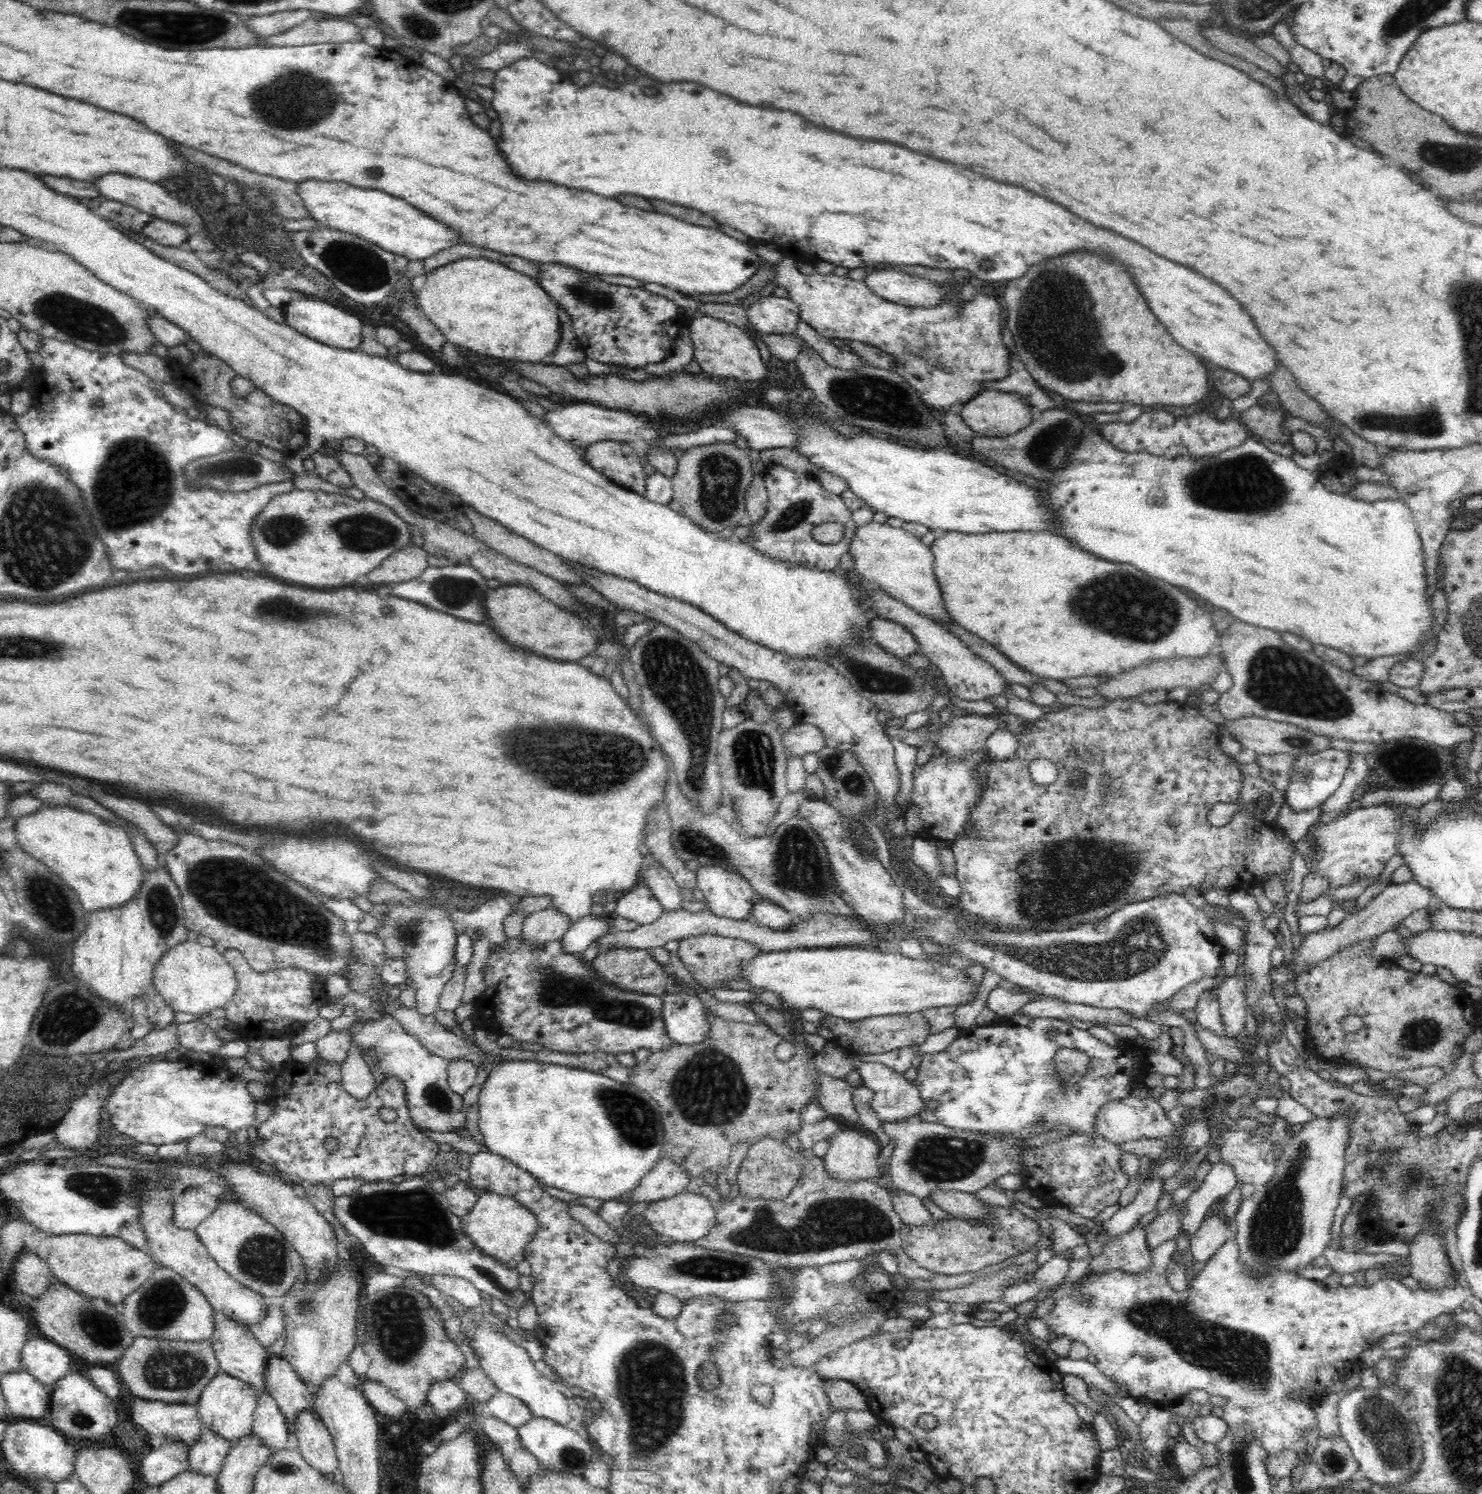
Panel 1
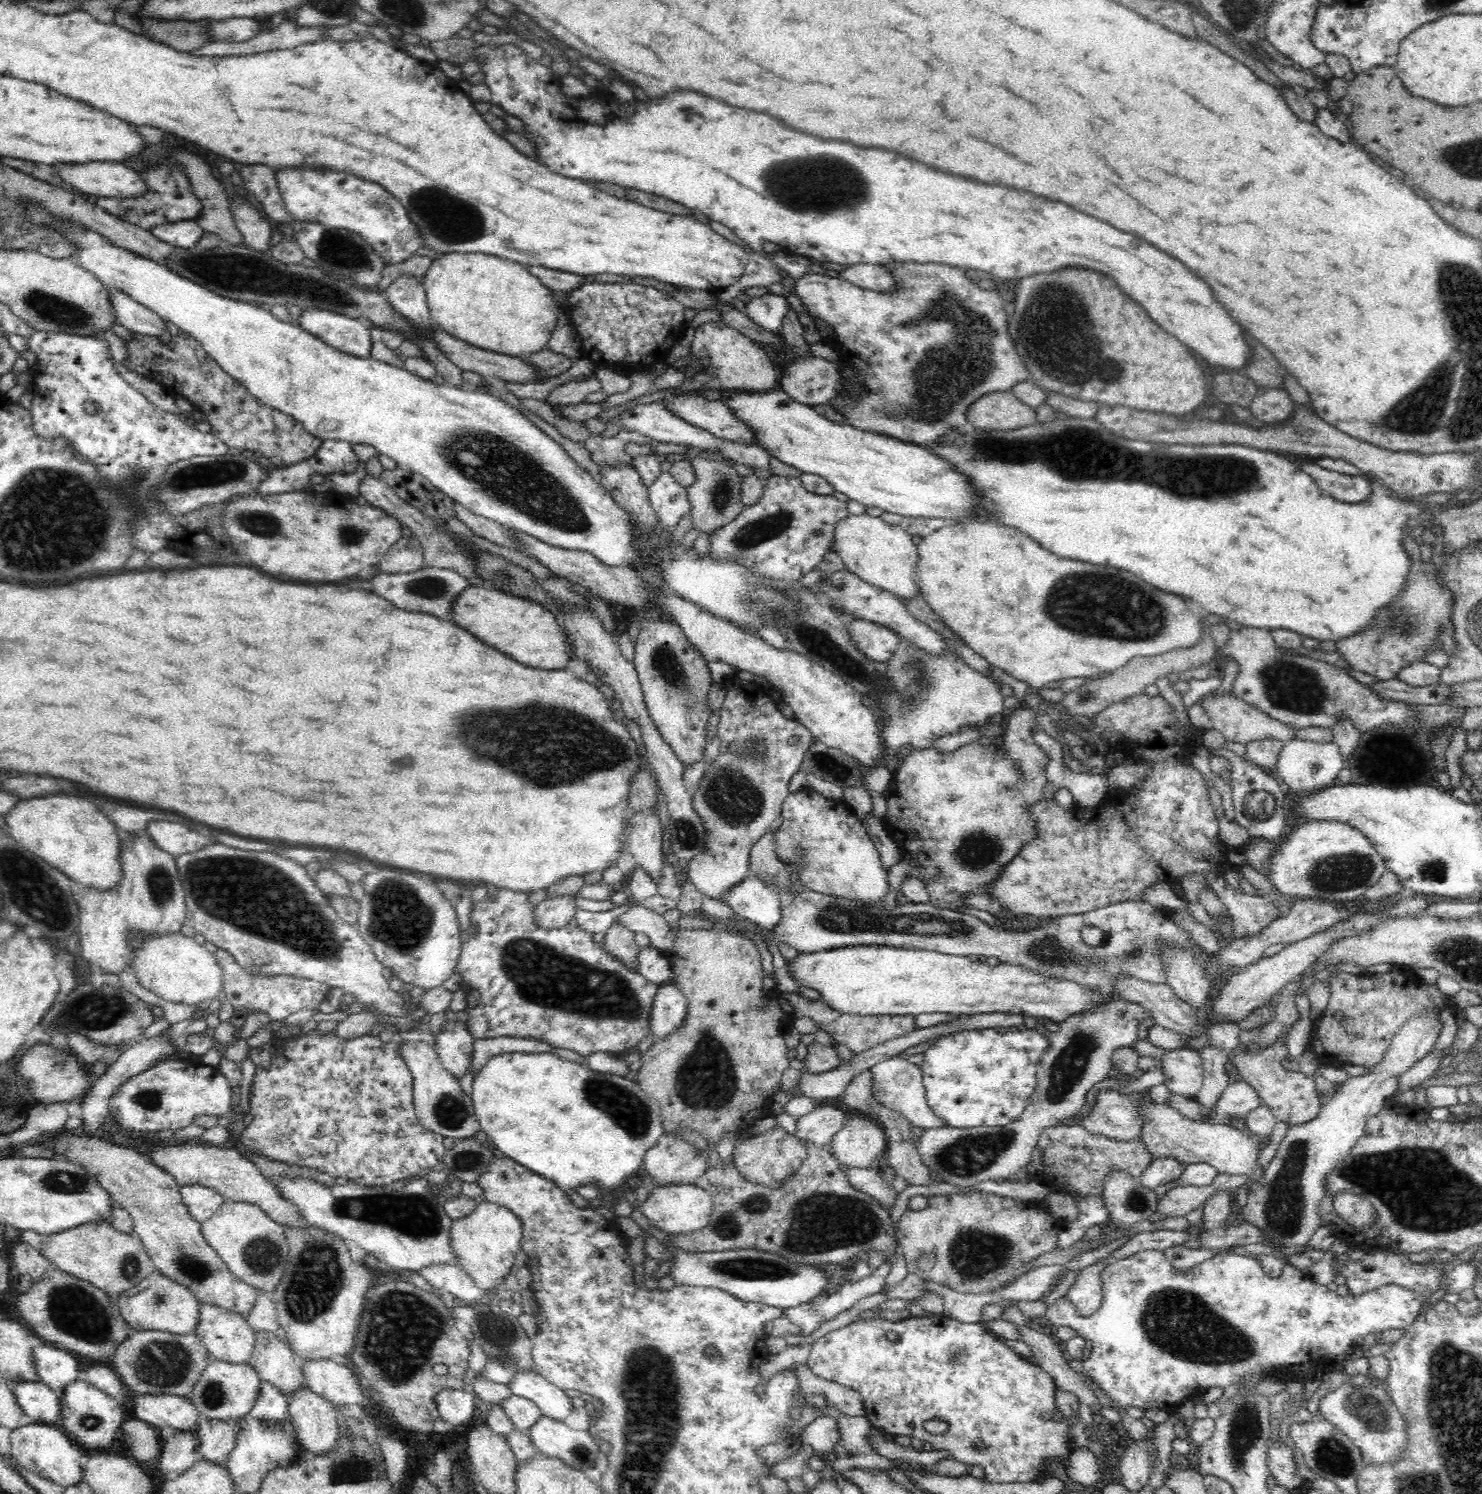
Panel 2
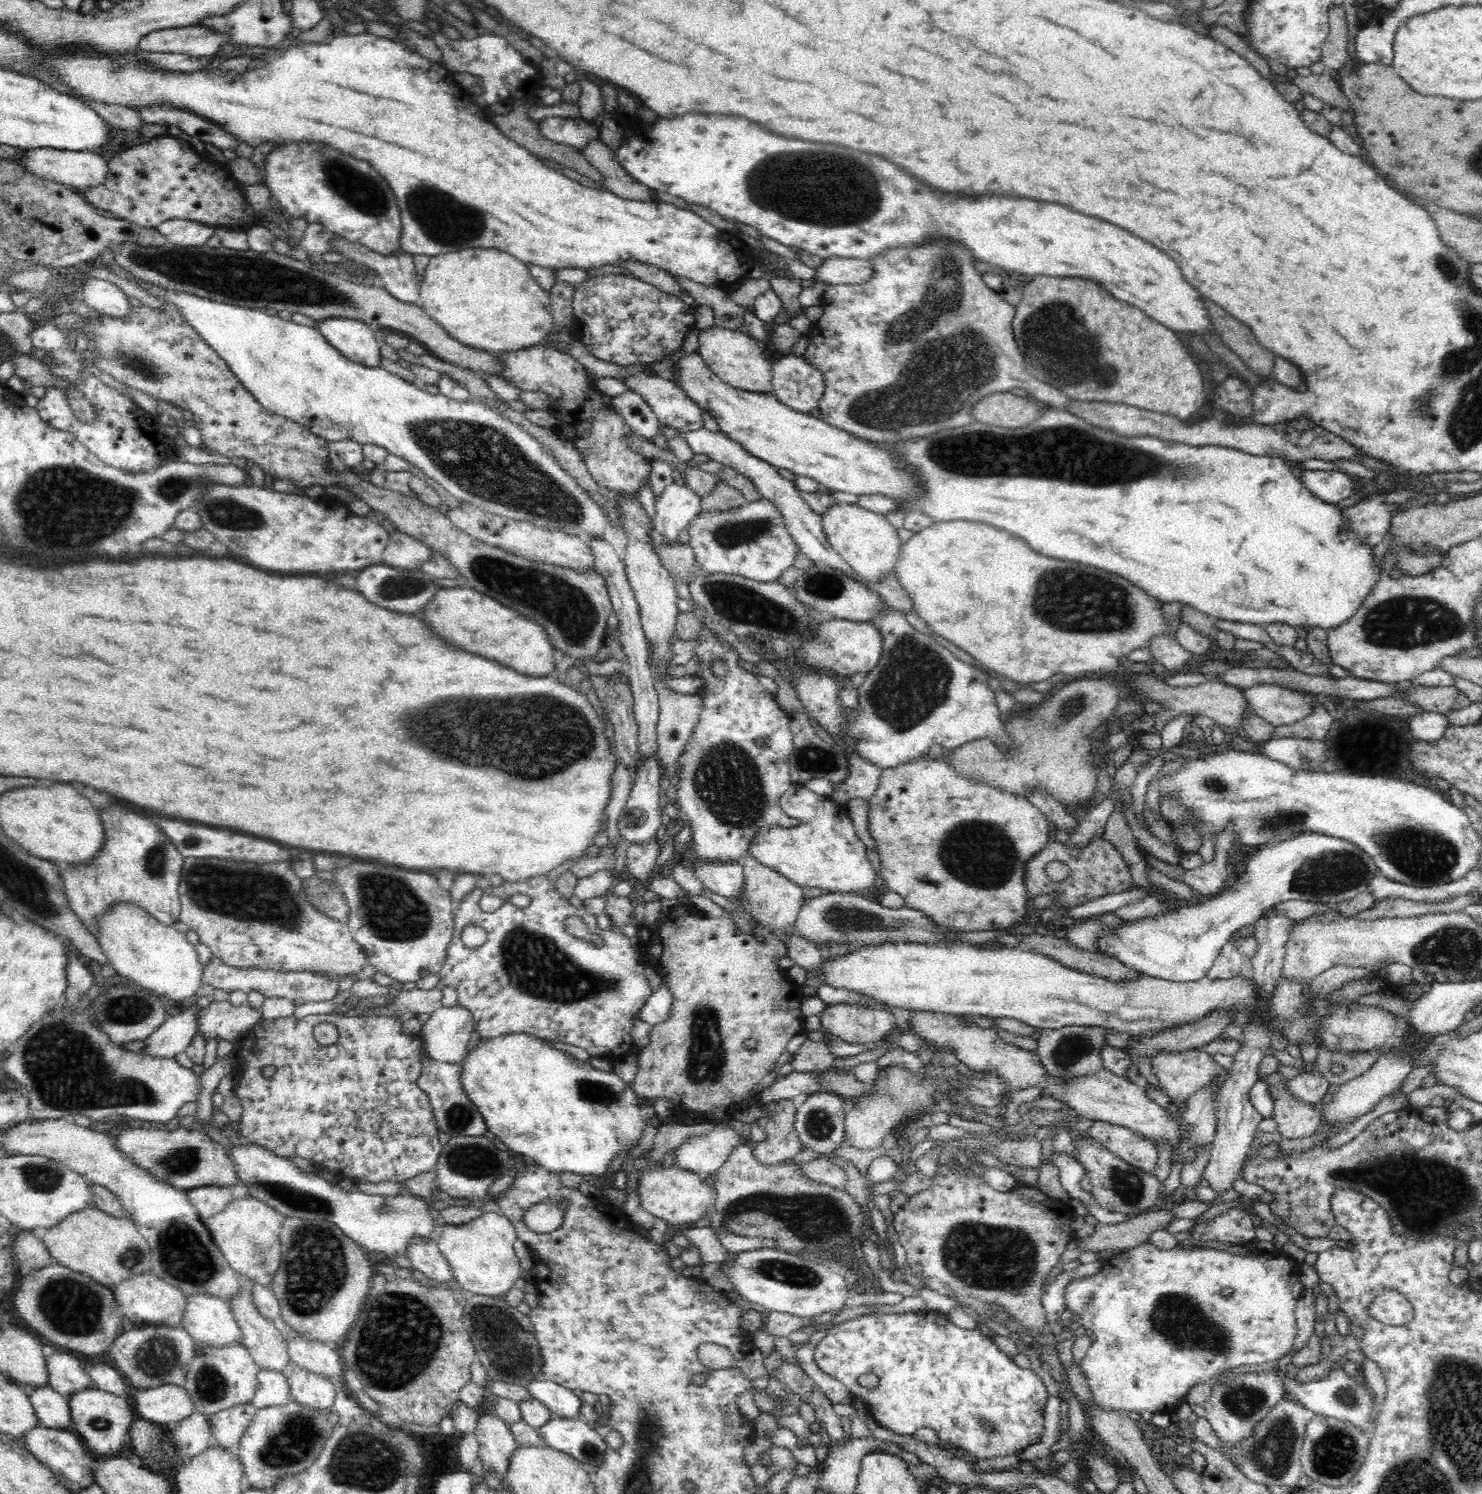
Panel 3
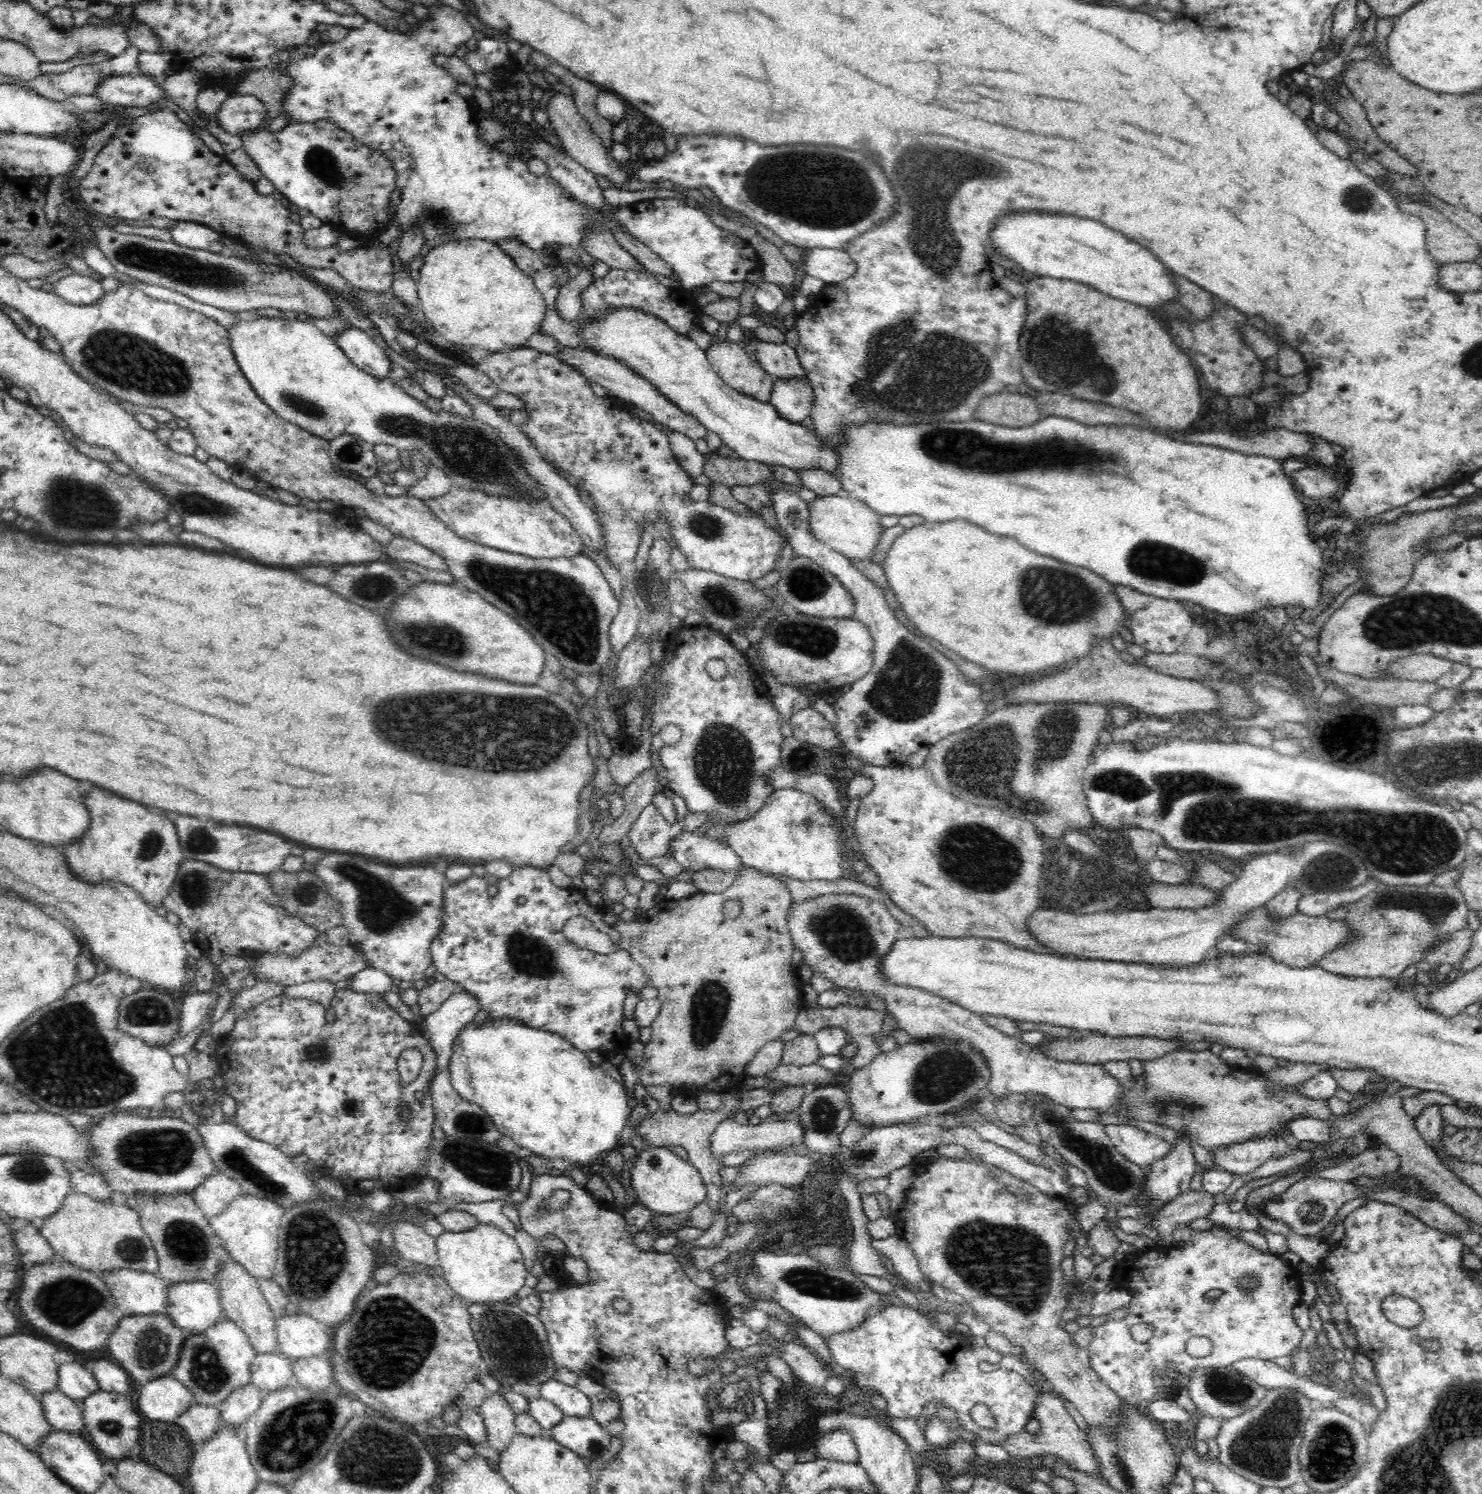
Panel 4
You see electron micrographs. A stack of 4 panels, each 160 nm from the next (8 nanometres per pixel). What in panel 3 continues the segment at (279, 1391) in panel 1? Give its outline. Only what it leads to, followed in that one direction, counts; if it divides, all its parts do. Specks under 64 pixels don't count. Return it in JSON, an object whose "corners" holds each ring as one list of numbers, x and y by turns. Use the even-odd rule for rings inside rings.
{"corners":[[242,1288,230,1301,232,1313,242,1331,242,1343,259,1370,284,1372,290,1364,288,1341,274,1327,272,1320,264,1318,253,1304,252,1291]]}

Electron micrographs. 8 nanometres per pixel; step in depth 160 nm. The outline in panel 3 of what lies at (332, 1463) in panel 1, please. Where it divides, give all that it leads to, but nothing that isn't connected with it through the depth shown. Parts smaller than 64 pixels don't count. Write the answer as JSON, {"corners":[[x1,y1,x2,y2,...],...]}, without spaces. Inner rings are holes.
{"corners":[[294,1369,288,1377,290,1400,326,1412,333,1406,336,1384,329,1378,304,1369]]}

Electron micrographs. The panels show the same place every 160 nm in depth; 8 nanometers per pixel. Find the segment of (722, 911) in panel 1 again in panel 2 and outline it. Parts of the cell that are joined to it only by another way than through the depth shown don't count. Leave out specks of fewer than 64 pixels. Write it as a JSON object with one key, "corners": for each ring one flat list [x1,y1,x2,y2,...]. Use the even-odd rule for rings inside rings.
{"corners":[[735,673,721,686,726,689,716,734,721,741,721,752,716,761,706,766,700,787,692,795,696,813,706,827,706,850,689,860,687,872,688,879,696,885,700,893,714,900,724,901,726,898,724,894,738,887,751,875,749,864,754,843,766,832,777,830,784,822,782,808,785,798,790,794,788,792,790,780,801,770,802,761,813,746,815,737,799,720,786,719,777,707,777,700,773,699,764,687,748,681,744,675],[758,738,765,740,767,744,767,752,762,757,760,755,738,757,738,752,746,752,750,743,760,742]]}

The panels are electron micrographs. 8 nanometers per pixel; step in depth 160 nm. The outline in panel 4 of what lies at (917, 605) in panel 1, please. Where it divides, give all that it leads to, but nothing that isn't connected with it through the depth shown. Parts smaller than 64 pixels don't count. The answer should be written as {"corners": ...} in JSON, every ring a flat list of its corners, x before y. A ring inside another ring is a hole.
{"corners":[[846,495,818,496,809,502,810,507,810,531,812,535,823,544,828,545,836,552,842,553,852,560,871,560,874,558,876,546,882,538,881,514,874,512,862,501,854,500]]}

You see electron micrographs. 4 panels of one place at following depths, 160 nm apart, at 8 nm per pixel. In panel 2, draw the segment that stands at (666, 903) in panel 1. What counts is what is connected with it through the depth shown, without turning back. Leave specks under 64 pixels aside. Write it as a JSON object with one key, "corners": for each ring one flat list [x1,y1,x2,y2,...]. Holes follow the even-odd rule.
{"corners":[[657,808,648,813,636,813,628,820,626,840,637,864,646,874,652,876,654,883,660,884,664,868,663,825,657,815]]}

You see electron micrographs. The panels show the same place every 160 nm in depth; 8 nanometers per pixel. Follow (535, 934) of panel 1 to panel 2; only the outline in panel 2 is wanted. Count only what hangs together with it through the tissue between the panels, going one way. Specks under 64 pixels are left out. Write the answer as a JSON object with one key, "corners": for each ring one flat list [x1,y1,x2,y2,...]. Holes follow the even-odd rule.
{"corners":[[562,894,546,898,534,909,535,923,542,928,564,928,575,918,575,898,578,894]]}

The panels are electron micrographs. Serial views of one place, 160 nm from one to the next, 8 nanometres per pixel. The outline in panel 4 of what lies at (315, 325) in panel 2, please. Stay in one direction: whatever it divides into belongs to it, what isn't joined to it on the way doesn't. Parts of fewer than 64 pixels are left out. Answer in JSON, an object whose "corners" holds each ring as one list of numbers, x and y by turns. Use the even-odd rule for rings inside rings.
{"corners":[[345,326,335,338,336,344,360,370,378,379,388,377,391,361,386,352,364,330]]}

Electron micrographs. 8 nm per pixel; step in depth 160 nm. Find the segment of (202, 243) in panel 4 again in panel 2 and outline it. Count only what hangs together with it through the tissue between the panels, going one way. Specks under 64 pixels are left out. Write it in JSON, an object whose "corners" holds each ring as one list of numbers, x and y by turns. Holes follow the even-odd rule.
{"corners":[[195,219,167,222,153,226,149,231,162,242,183,249,194,248,205,233]]}

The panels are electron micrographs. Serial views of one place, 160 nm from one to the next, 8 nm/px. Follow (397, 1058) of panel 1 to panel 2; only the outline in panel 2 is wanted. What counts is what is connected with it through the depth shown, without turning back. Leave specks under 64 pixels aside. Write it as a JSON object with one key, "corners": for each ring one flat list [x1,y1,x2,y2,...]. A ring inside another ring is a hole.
{"corners":[[414,1040,402,1041,399,1053,413,1076,416,1118,424,1128,455,1140,470,1138,481,1130,472,1098,462,1091,460,1078,456,1078,443,1067,434,1045]]}

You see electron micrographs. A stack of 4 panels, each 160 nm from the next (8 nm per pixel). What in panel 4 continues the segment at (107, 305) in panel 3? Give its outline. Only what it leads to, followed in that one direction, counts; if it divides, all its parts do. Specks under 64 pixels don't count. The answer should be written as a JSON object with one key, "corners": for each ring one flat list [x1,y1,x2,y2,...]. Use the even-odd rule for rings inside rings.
{"corners":[[73,274,54,282,54,294,58,294,68,303,78,306,100,303,107,293,102,284,92,277]]}

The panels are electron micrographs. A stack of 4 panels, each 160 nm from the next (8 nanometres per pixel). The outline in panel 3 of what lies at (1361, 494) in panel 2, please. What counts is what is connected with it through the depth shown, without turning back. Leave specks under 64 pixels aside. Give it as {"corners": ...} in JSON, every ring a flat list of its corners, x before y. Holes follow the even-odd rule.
{"corners":[[1308,470,1300,473,1306,488,1314,496,1330,504,1346,500,1354,492,1354,482,1350,474,1342,470]]}

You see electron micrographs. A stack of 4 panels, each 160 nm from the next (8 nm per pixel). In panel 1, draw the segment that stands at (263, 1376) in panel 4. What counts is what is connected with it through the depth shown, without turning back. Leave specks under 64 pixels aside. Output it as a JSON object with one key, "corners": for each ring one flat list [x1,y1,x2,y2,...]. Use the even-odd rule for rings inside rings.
{"corners":[[268,1392,260,1394,252,1424,252,1434,268,1448,284,1449,288,1440,288,1424,277,1402]]}

